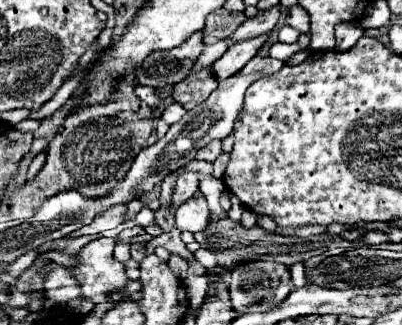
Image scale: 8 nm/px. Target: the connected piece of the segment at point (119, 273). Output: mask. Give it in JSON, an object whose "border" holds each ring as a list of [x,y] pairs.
{"border":[[[113,239],[89,241],[79,253],[79,265],[69,269],[79,279],[83,297],[89,297],[93,303],[103,303],[115,289],[127,283],[125,267],[113,257],[113,247]]]}

